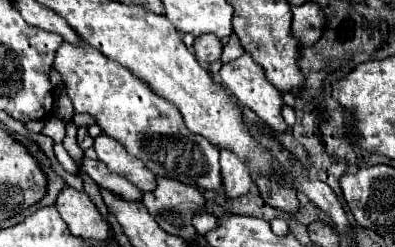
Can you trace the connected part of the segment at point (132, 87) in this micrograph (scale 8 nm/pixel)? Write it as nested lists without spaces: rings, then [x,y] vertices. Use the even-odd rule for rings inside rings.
[[[63,43],[55,55],[53,67],[61,73],[75,111],[91,115],[103,133],[117,139],[131,155],[145,161],[149,171],[199,189],[223,187],[219,147],[211,145],[201,135],[195,139],[195,133],[185,127],[179,109],[151,91],[151,87],[127,67],[107,59],[87,43],[83,43],[83,47]]]

